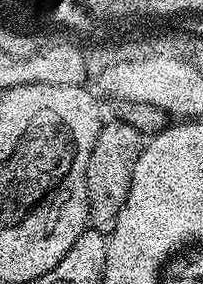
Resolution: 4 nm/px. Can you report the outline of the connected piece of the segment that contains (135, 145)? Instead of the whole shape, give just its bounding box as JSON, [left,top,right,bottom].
[85,121,145,235]

